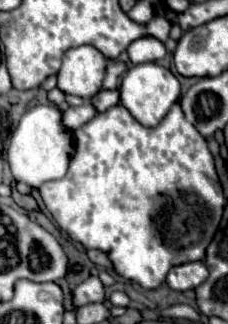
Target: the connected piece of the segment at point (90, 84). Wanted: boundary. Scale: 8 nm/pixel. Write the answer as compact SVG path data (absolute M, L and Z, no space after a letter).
M92 45L68 49L58 71L58 87L64 93L88 99L100 91L106 63L108 59Z

